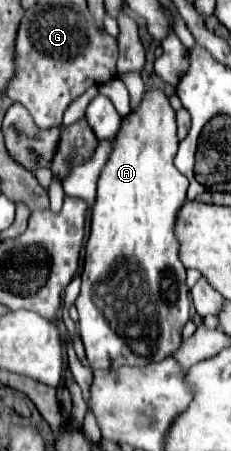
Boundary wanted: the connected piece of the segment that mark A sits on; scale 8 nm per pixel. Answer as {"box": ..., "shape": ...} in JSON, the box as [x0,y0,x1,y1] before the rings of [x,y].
{"box":[76,90,190,370],"shape":[[[150,90],[144,94],[140,108],[122,120],[114,152],[98,180],[90,238],[84,252],[82,290],[76,300],[80,314],[78,330],[92,370],[162,362],[182,344],[182,328],[190,320],[190,294],[186,286],[186,268],[180,262],[176,220],[182,204],[186,202],[188,180],[172,162],[176,150],[176,114],[160,90]]]}

